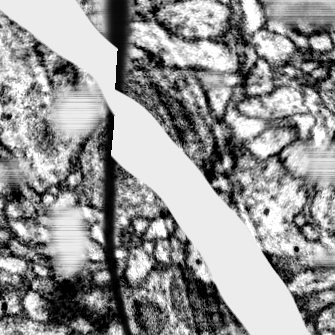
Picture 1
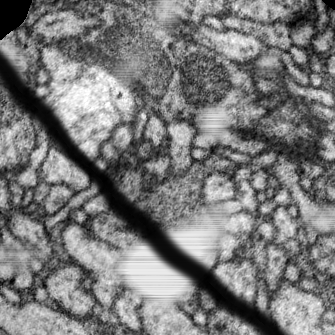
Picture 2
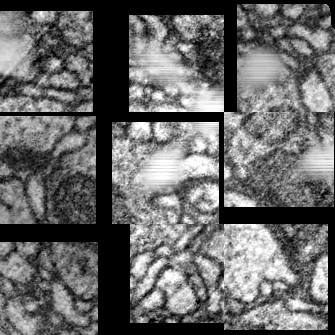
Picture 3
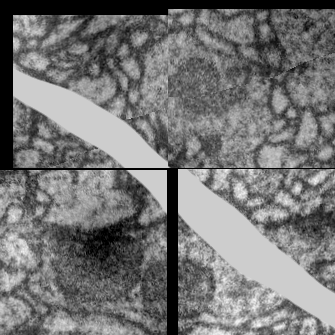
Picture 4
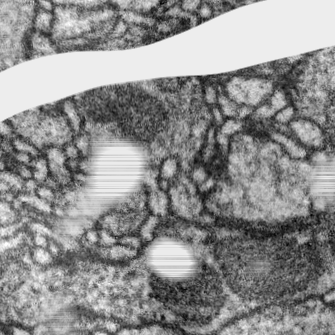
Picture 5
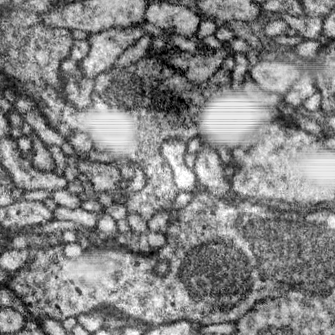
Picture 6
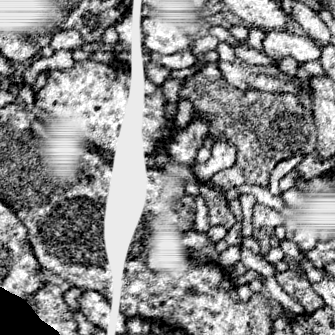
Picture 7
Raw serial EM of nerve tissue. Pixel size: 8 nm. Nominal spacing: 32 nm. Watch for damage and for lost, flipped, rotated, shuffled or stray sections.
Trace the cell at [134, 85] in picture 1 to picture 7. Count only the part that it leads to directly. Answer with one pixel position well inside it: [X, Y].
[265, 131]

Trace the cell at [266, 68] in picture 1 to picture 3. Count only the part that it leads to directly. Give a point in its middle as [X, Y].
[154, 298]

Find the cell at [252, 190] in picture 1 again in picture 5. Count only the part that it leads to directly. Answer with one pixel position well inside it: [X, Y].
[258, 182]

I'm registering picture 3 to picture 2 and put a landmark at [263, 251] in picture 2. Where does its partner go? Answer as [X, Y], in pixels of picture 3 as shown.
[81, 91]

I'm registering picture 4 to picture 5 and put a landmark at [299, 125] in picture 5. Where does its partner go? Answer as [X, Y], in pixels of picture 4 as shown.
[32, 156]

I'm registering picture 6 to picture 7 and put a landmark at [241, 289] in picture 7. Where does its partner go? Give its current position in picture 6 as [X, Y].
[79, 248]

